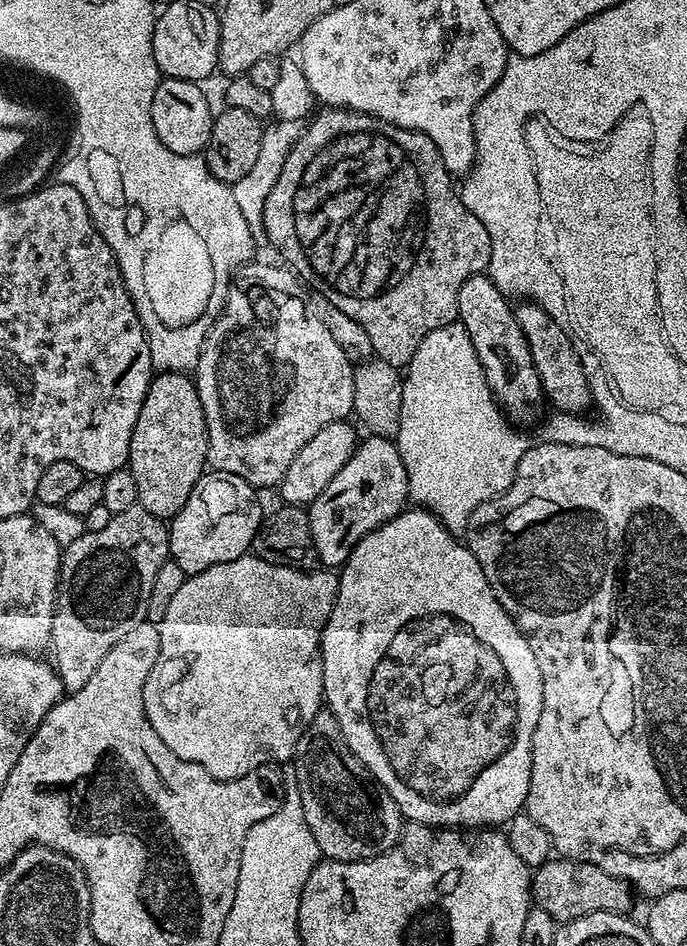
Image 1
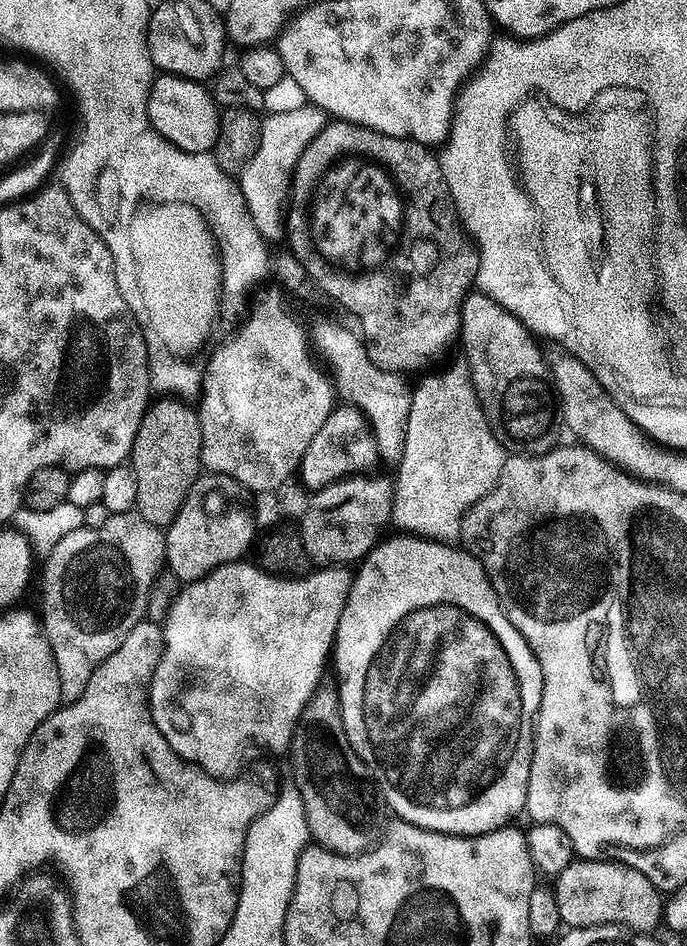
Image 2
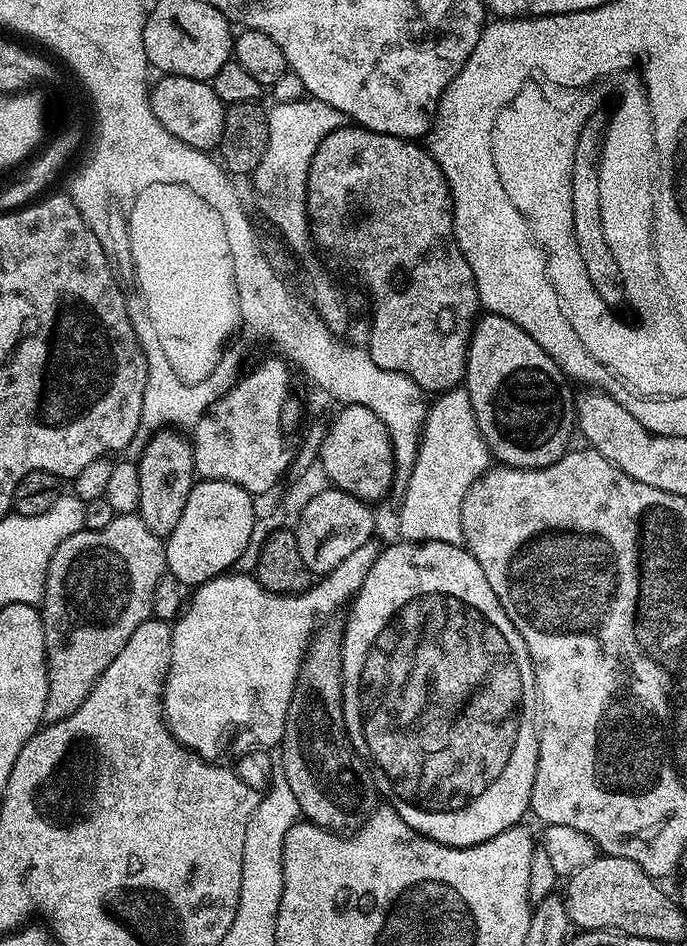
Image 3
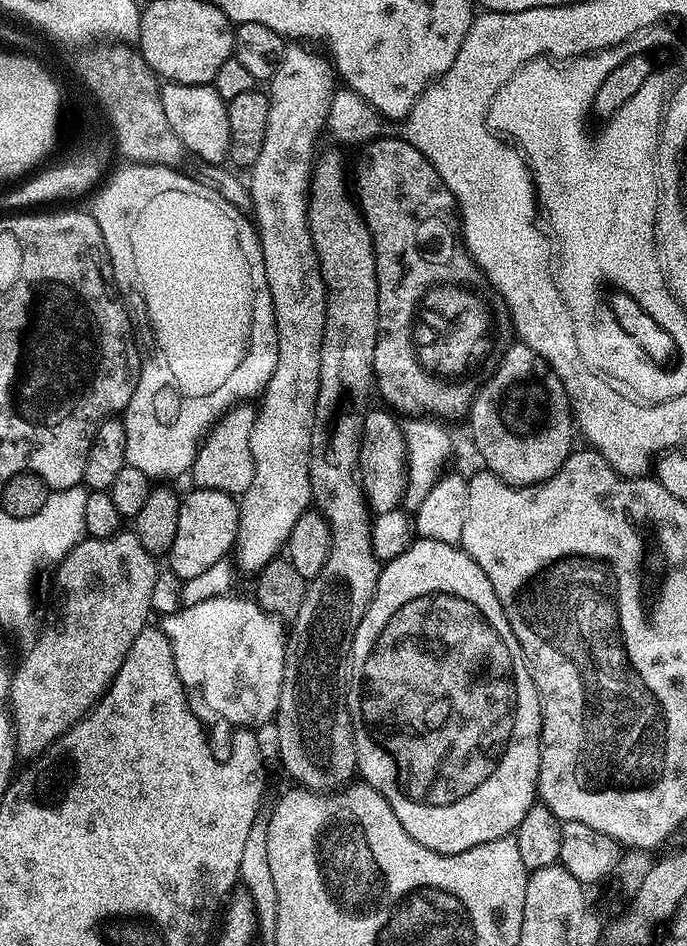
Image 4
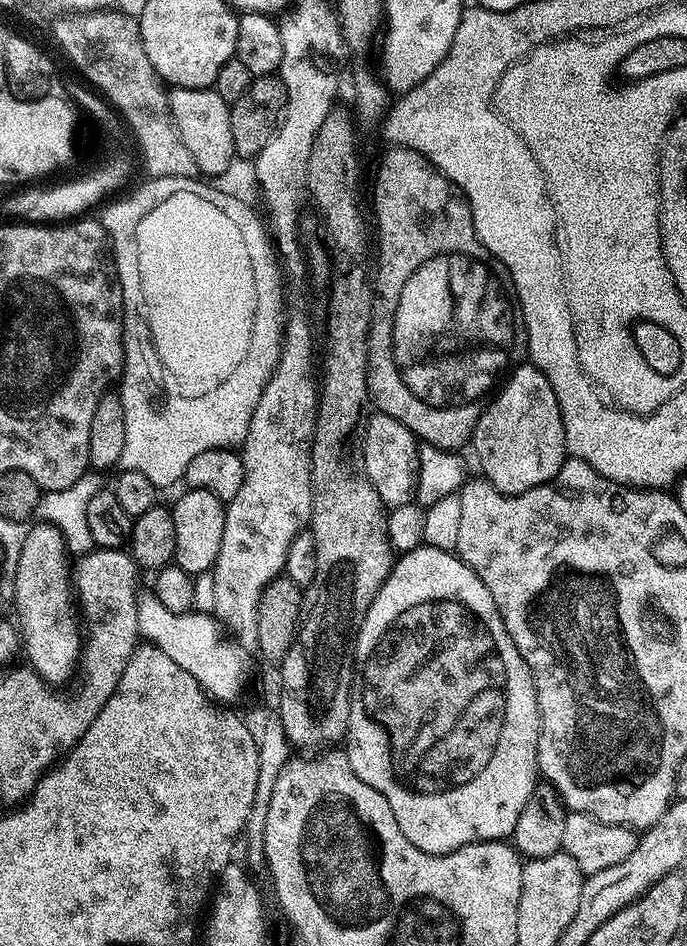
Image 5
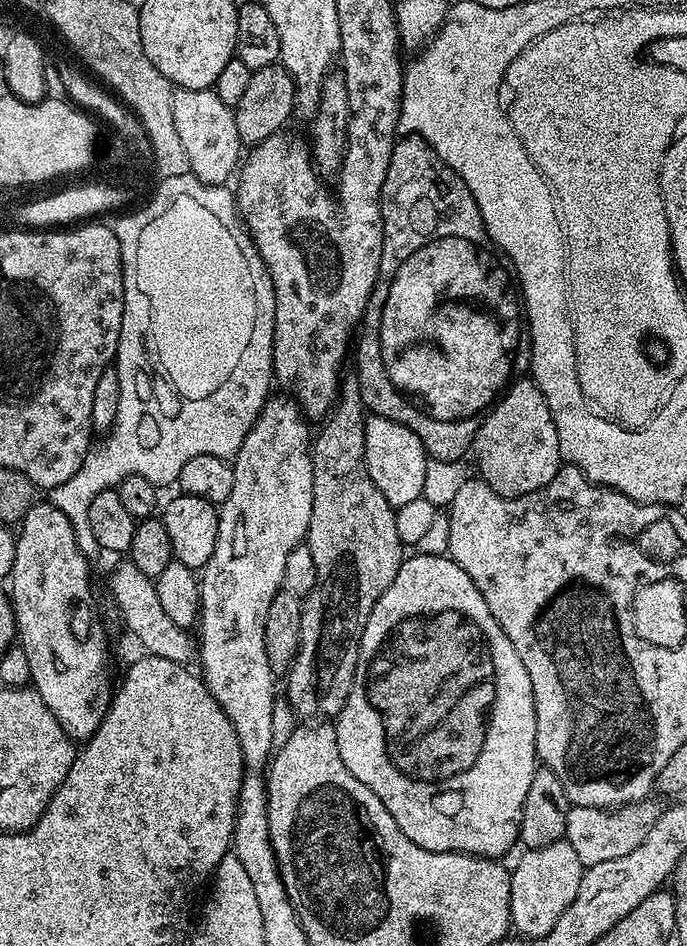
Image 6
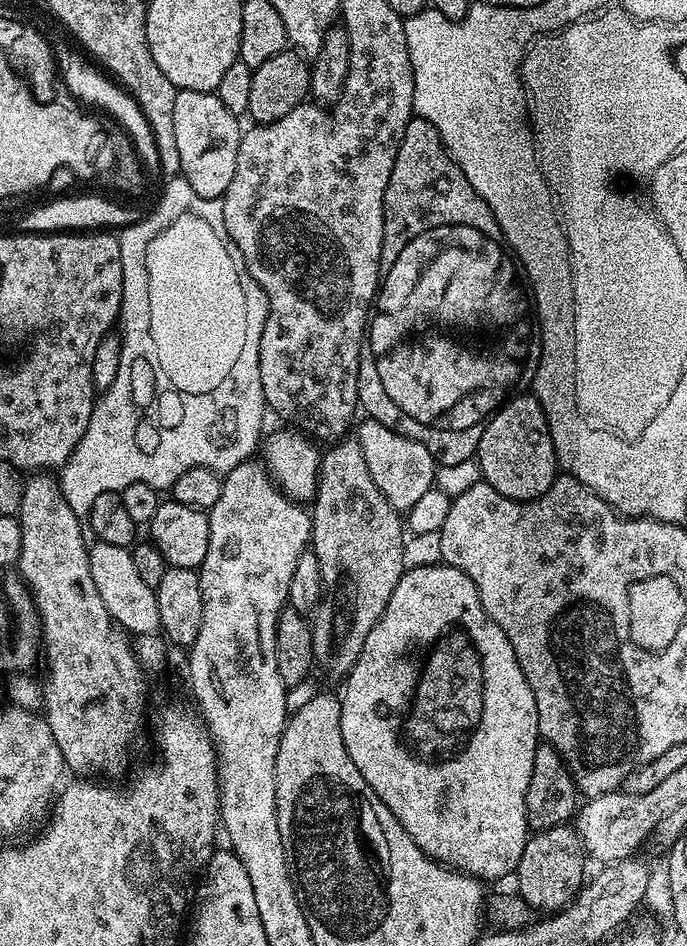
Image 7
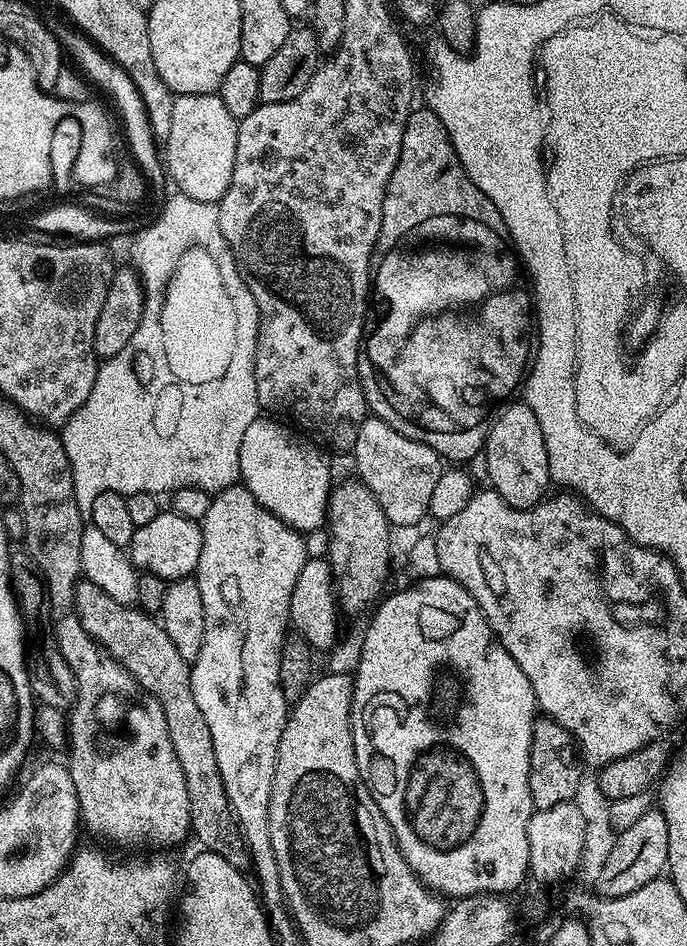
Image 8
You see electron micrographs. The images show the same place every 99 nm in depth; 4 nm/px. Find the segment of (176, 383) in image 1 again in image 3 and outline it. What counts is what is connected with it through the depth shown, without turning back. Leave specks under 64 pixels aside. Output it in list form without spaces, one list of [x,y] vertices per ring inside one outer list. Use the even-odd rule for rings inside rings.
[[[173,431],[156,434],[147,441],[138,457],[138,479],[142,481],[142,502],[138,515],[150,531],[161,538],[167,538],[178,526],[186,498],[194,483],[194,458],[192,446],[183,435]]]

